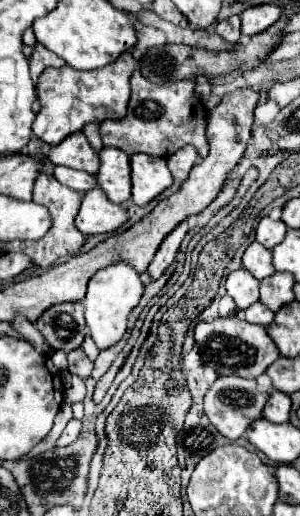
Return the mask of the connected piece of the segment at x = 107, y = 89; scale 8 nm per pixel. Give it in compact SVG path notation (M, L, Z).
M123 52L115 62L91 72L79 72L67 64L61 68L45 68L37 82L41 108L33 122L33 134L47 144L59 144L65 136L81 130L87 122L99 124L107 118L123 118L129 102L129 80L135 68L137 60L131 52Z

